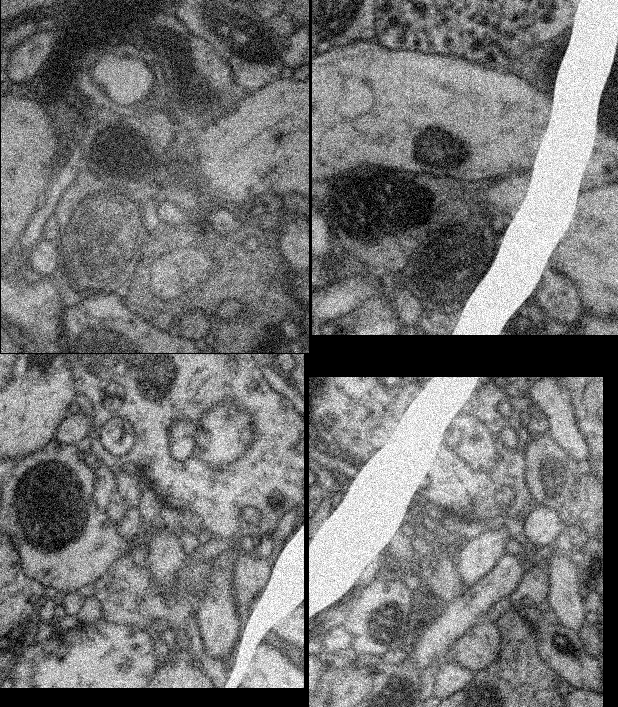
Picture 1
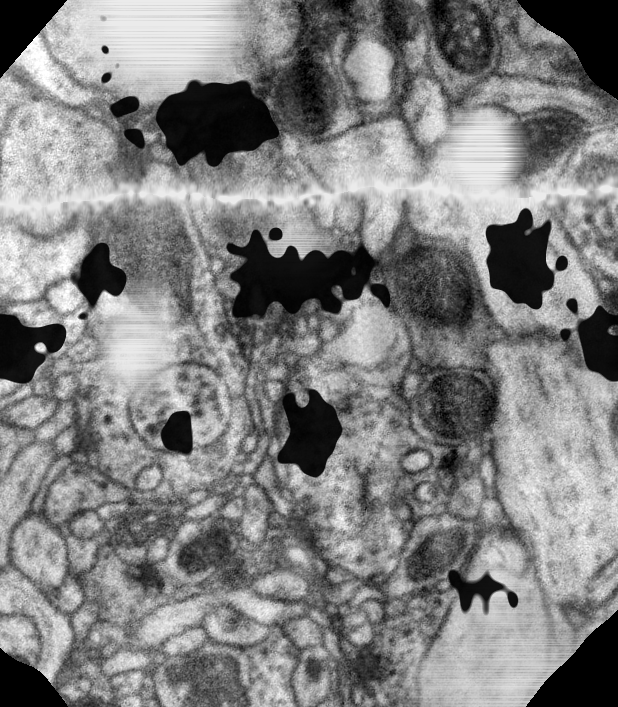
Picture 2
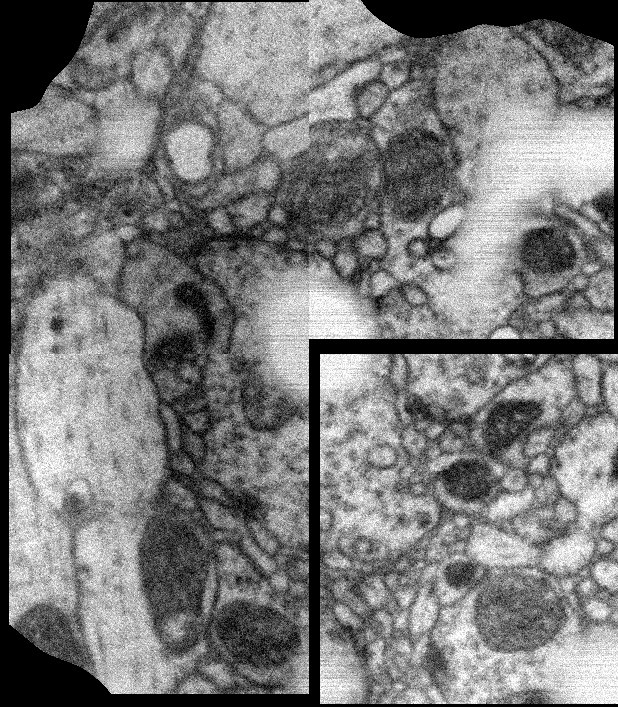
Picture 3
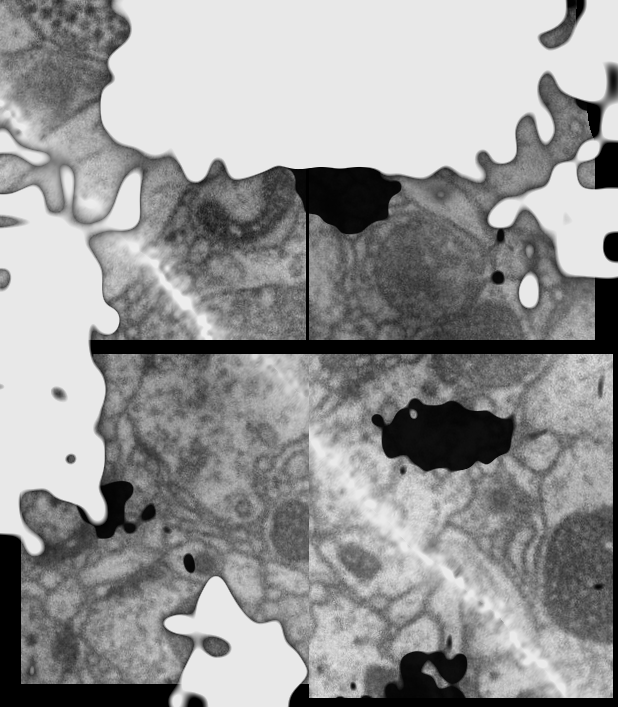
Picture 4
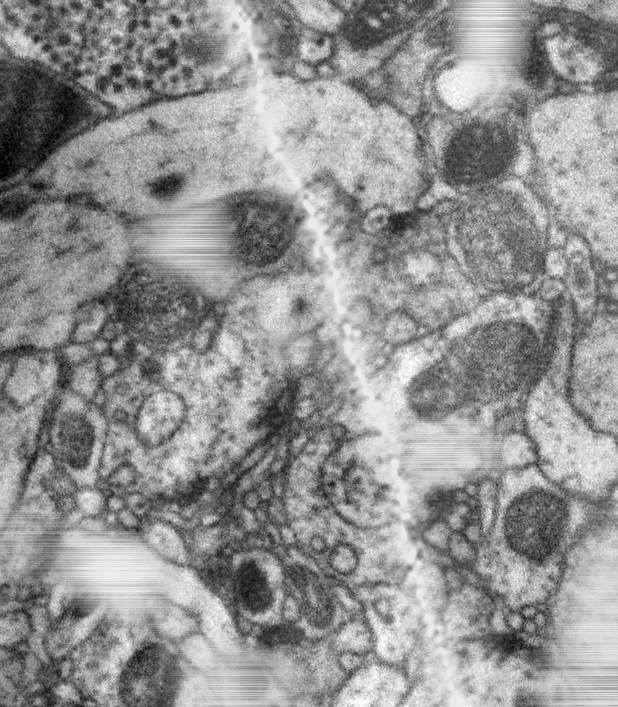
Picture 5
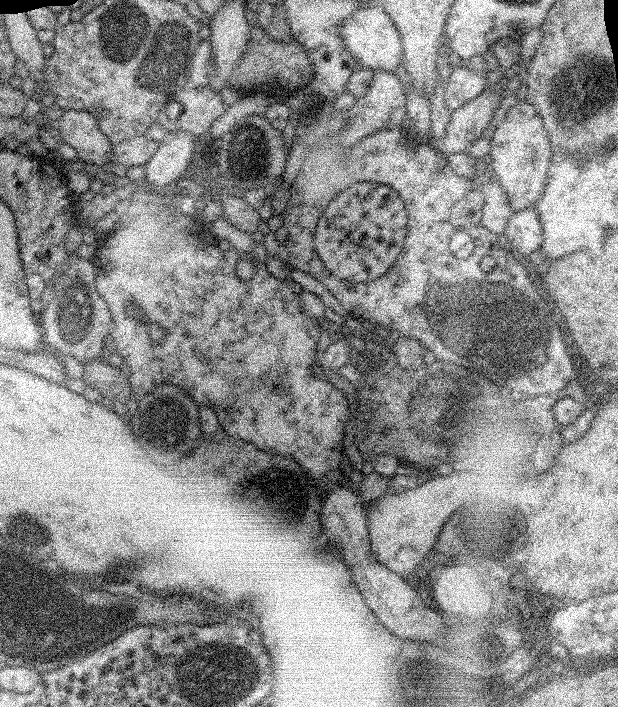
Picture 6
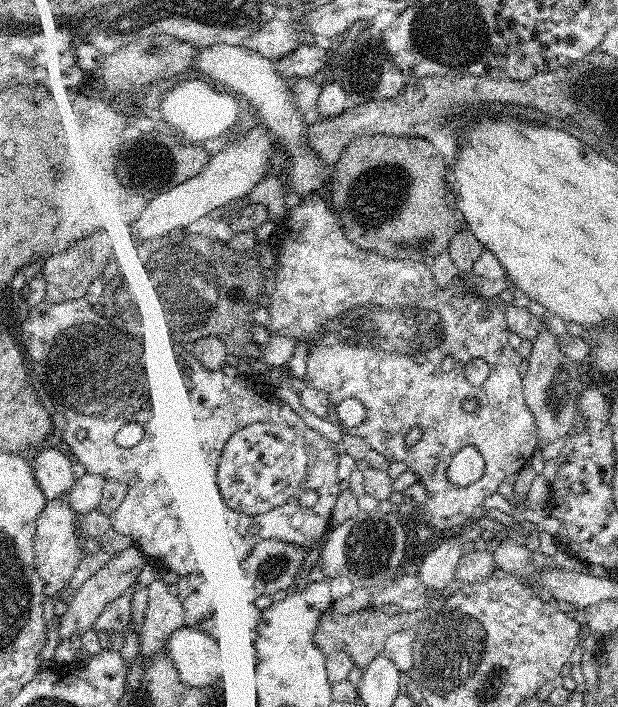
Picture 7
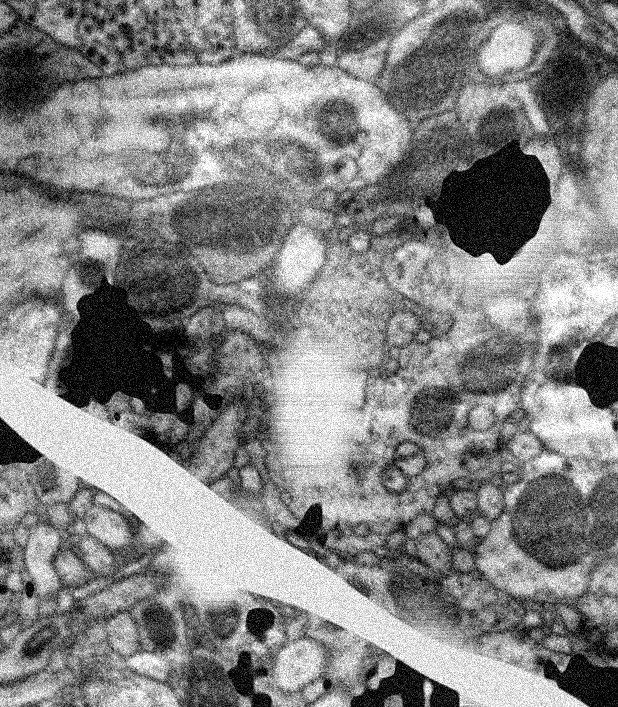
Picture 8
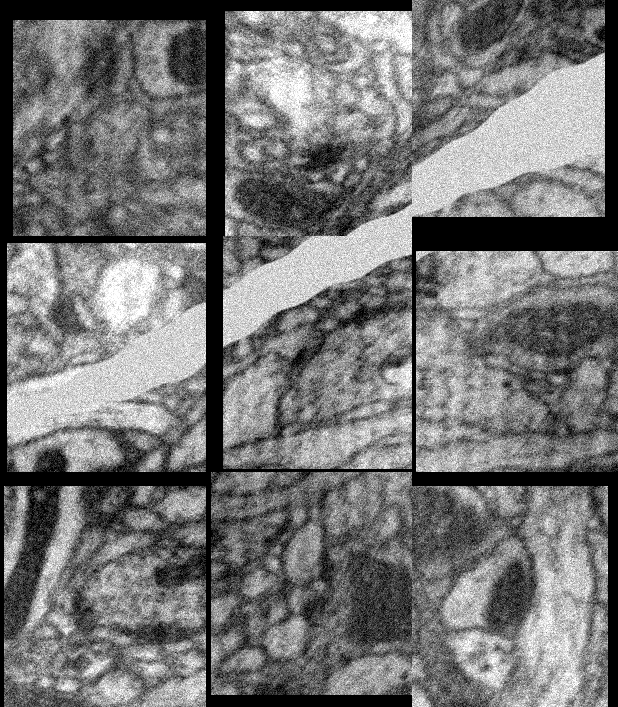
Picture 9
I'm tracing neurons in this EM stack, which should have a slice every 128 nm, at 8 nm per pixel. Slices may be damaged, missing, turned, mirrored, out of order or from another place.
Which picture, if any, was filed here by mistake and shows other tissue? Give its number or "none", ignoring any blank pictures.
9

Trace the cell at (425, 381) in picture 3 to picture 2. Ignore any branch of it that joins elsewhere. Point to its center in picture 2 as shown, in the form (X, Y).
(150, 270)

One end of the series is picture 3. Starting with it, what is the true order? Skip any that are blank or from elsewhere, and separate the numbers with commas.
3, 4, 7, 6, 2, 5, 1, 8

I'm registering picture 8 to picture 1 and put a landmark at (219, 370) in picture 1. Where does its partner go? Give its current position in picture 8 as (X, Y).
(369, 399)

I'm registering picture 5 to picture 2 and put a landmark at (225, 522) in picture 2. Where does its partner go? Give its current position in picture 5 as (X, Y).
(260, 541)

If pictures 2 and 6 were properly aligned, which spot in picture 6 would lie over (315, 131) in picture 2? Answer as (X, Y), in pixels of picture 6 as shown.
(462, 513)

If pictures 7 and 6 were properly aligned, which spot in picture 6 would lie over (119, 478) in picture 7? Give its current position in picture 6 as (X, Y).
(468, 227)

